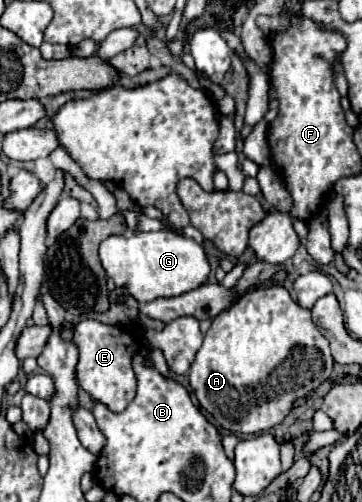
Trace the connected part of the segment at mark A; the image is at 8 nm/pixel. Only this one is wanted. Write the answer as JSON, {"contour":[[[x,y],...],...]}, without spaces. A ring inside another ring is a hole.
{"contour":[[[266,286],[266,288],[254,288],[254,290],[248,292],[236,306],[232,306],[230,310],[224,310],[218,318],[212,320],[212,326],[210,326],[210,330],[208,330],[206,336],[204,336],[204,344],[202,344],[202,348],[198,350],[196,360],[194,360],[192,368],[190,368],[190,386],[192,386],[192,390],[194,390],[194,394],[196,394],[198,402],[200,402],[200,406],[202,406],[204,410],[208,410],[210,414],[214,414],[216,422],[218,422],[224,430],[230,430],[230,432],[234,432],[234,434],[256,434],[256,432],[264,432],[264,430],[280,424],[280,422],[288,416],[290,404],[292,404],[298,396],[304,396],[306,392],[318,388],[322,382],[326,382],[326,380],[330,378],[330,374],[332,374],[330,346],[328,346],[328,340],[326,340],[326,338],[318,332],[318,328],[314,326],[310,310],[306,310],[306,308],[302,308],[298,302],[294,302],[294,300],[290,298],[290,294],[288,294],[286,288],[282,288],[282,286]],[[288,354],[290,354],[290,366],[278,366],[278,364],[282,364],[282,362],[288,358]]]}

